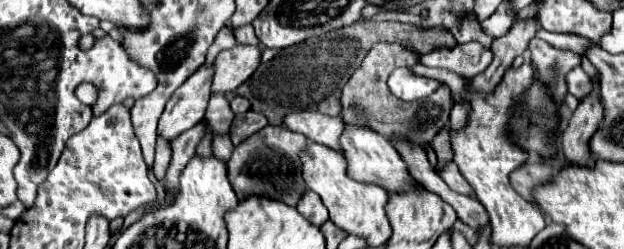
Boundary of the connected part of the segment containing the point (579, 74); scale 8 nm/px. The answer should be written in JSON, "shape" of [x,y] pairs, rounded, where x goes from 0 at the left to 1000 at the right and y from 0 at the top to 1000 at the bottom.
{"shape":[[[933,269],[917,277],[917,285],[910,293],[910,309],[907,309],[907,333],[910,333],[913,373],[923,382],[926,398],[933,398],[936,382],[942,382],[946,357],[949,357],[949,325],[946,325],[946,309],[936,293]]]}

